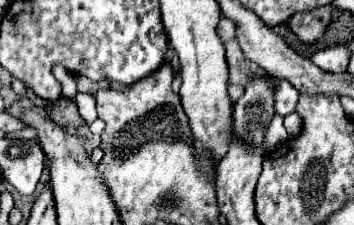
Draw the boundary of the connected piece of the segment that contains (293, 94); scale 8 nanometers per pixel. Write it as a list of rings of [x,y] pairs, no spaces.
[[[276,80],[274,82],[274,110],[280,116],[286,116],[290,112],[294,112],[296,102],[298,102],[300,92],[288,84],[286,80]]]

